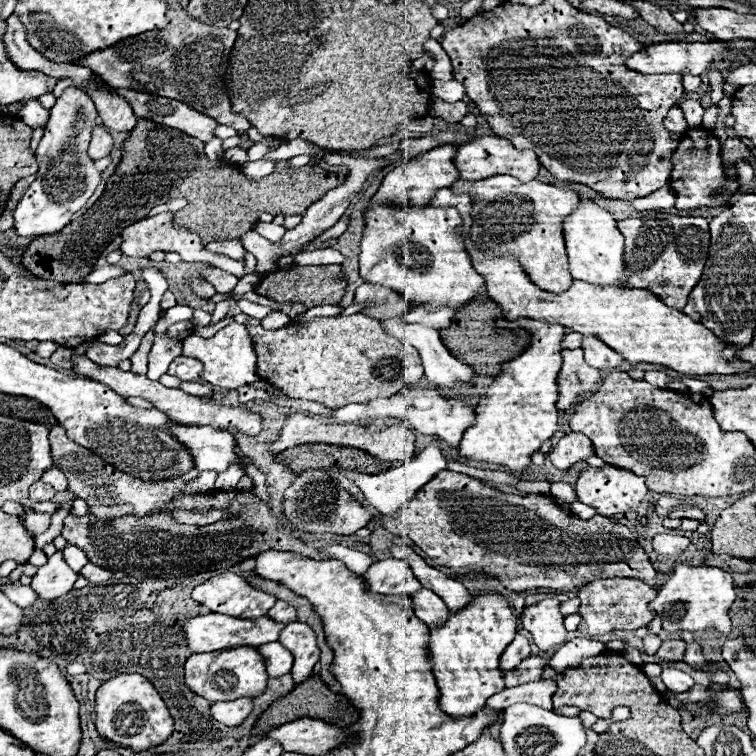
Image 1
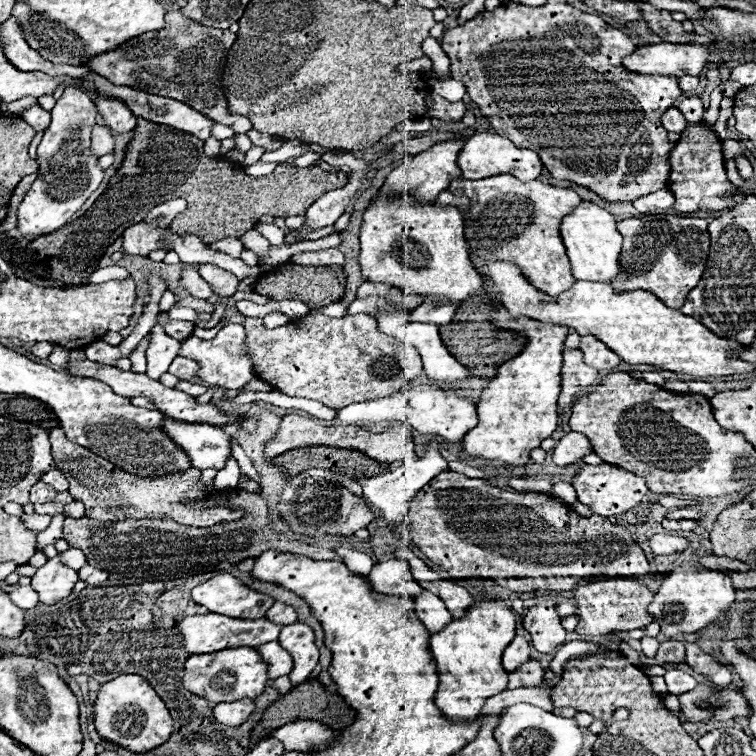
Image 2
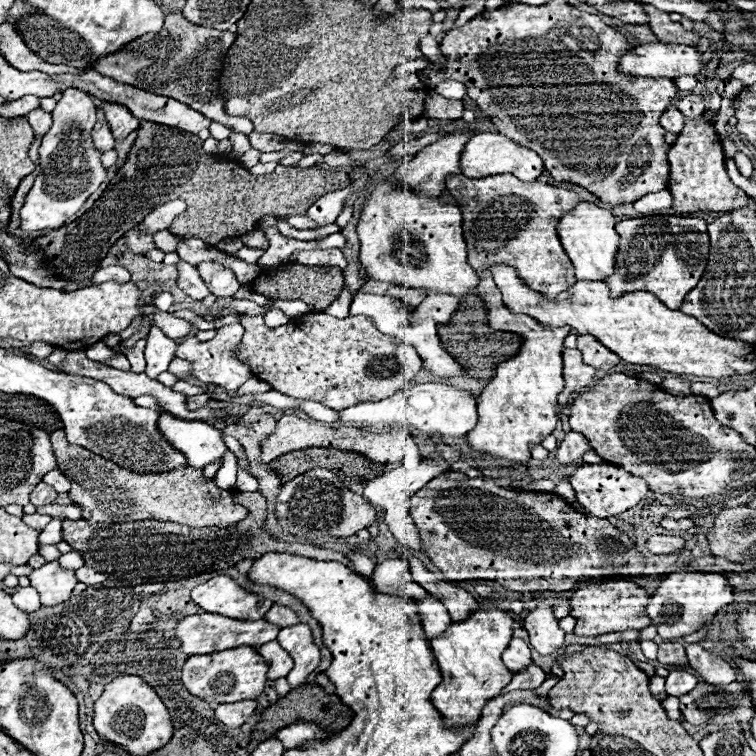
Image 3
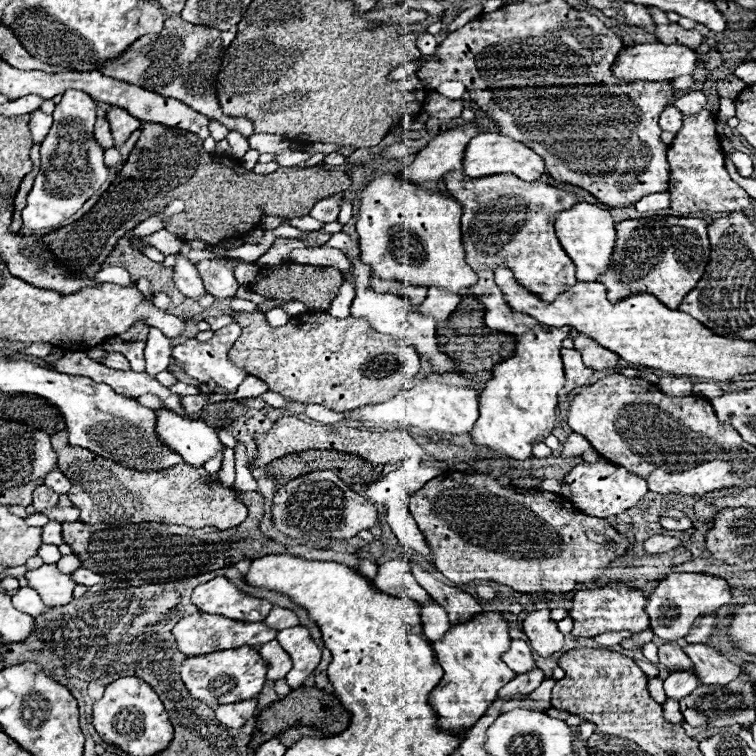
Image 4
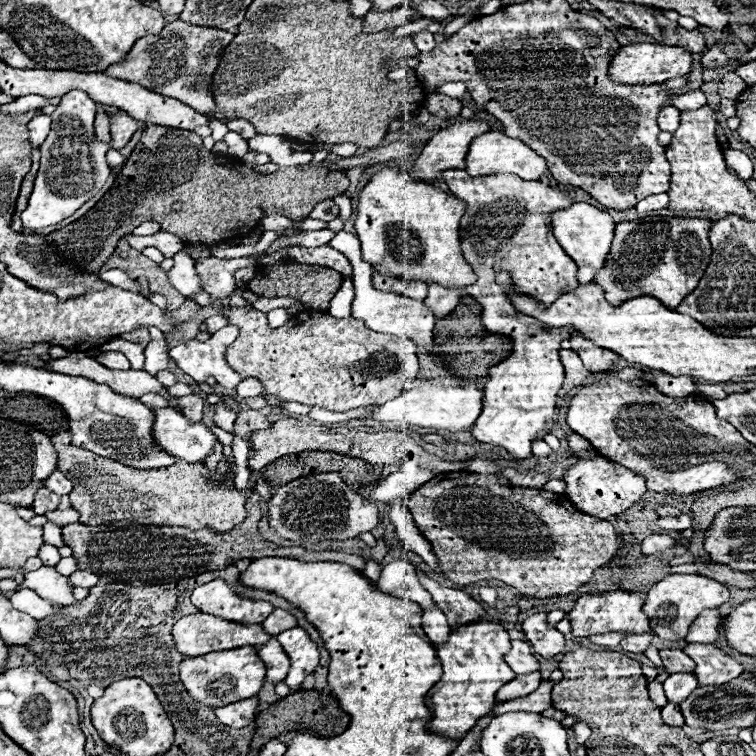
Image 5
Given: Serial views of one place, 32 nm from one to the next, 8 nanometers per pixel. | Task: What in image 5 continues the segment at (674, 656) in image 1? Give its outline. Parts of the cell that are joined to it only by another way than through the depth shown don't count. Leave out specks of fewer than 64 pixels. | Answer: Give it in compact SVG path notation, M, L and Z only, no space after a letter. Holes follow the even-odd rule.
M664 646L660 650L660 658L662 664L666 668L668 674L676 674L676 672L694 672L694 662L682 652L682 648L678 646Z

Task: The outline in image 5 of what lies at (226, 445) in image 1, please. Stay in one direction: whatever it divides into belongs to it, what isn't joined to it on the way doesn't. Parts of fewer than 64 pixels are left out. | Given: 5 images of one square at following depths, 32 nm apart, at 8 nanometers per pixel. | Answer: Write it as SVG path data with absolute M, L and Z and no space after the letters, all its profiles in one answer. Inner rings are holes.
M154 408L154 438L162 450L186 462L204 462L214 452L216 436L204 422L188 422L174 408Z

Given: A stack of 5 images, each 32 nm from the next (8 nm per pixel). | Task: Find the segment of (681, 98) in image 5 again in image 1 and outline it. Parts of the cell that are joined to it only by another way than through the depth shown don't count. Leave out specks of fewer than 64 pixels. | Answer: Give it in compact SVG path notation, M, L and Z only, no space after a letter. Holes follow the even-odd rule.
M687 99L678 103L678 106L684 113L688 127L702 126L702 119L705 109L700 102L695 99Z

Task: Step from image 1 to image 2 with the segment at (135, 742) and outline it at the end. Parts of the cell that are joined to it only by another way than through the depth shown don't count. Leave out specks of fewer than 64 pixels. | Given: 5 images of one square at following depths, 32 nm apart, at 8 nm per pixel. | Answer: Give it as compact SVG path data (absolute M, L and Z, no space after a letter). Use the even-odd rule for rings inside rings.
M122 674L106 684L102 684L98 698L94 702L94 726L96 732L110 742L124 746L136 754L148 752L162 746L172 734L172 716L156 694L156 690L138 674Z

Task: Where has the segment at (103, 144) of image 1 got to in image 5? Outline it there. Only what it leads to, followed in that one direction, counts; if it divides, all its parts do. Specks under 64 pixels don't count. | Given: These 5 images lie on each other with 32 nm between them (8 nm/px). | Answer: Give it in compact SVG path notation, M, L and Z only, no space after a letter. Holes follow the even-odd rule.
M100 112L96 114L96 122L94 122L94 132L96 132L96 138L104 144L110 146L110 118L106 112Z

